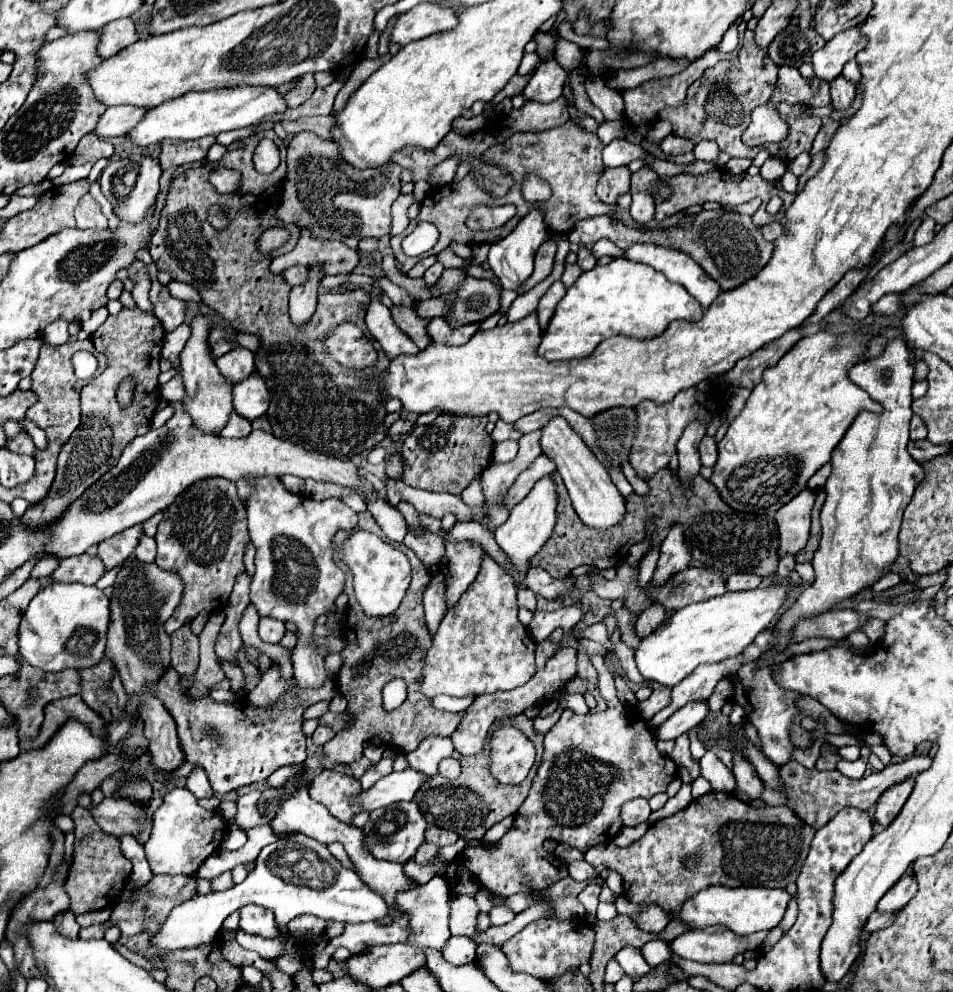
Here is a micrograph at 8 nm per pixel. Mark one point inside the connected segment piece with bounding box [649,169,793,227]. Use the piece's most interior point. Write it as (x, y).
(688, 190)

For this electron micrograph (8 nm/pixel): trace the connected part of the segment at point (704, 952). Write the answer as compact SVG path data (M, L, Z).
M713 925L703 929L687 931L669 943L671 951L683 959L691 959L697 963L727 963L733 961L737 953L745 953L749 949L759 949L767 931L755 935L735 935L725 927Z

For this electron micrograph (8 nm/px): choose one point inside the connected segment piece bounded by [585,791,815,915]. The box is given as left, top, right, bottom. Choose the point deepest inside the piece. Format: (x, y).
(716, 840)

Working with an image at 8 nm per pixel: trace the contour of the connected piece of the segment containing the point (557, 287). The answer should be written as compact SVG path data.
M555 281L555 283L549 287L549 291L541 297L539 307L537 307L537 315L539 315L541 331L547 329L549 321L551 321L551 317L553 317L553 313L555 313L555 307L557 307L557 303L563 299L563 295L565 295L565 287L563 287L563 283L561 283L561 281Z

